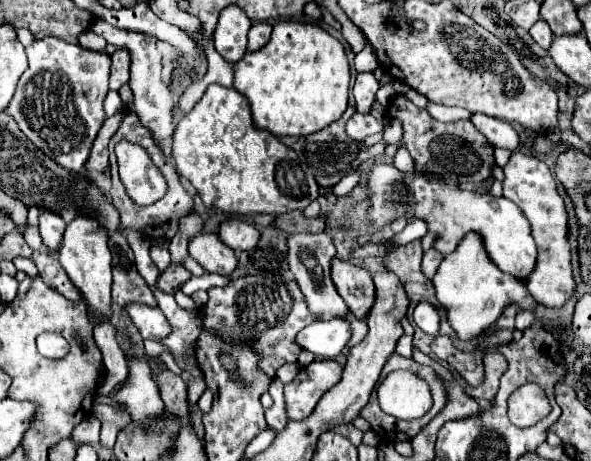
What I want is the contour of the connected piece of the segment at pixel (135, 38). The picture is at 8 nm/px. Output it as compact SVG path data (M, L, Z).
M95 19L91 25L91 31L101 35L107 43L113 45L125 45L131 51L131 79L129 85L133 89L135 95L135 103L133 103L133 111L137 113L141 125L145 129L149 129L153 141L163 147L163 143L171 137L173 129L175 129L175 121L173 121L173 107L175 107L175 99L171 95L171 91L167 89L167 85L161 79L161 53L157 51L157 39L151 35L143 35L143 33L135 33L135 31L125 31L125 29L117 29L111 27L109 23Z

